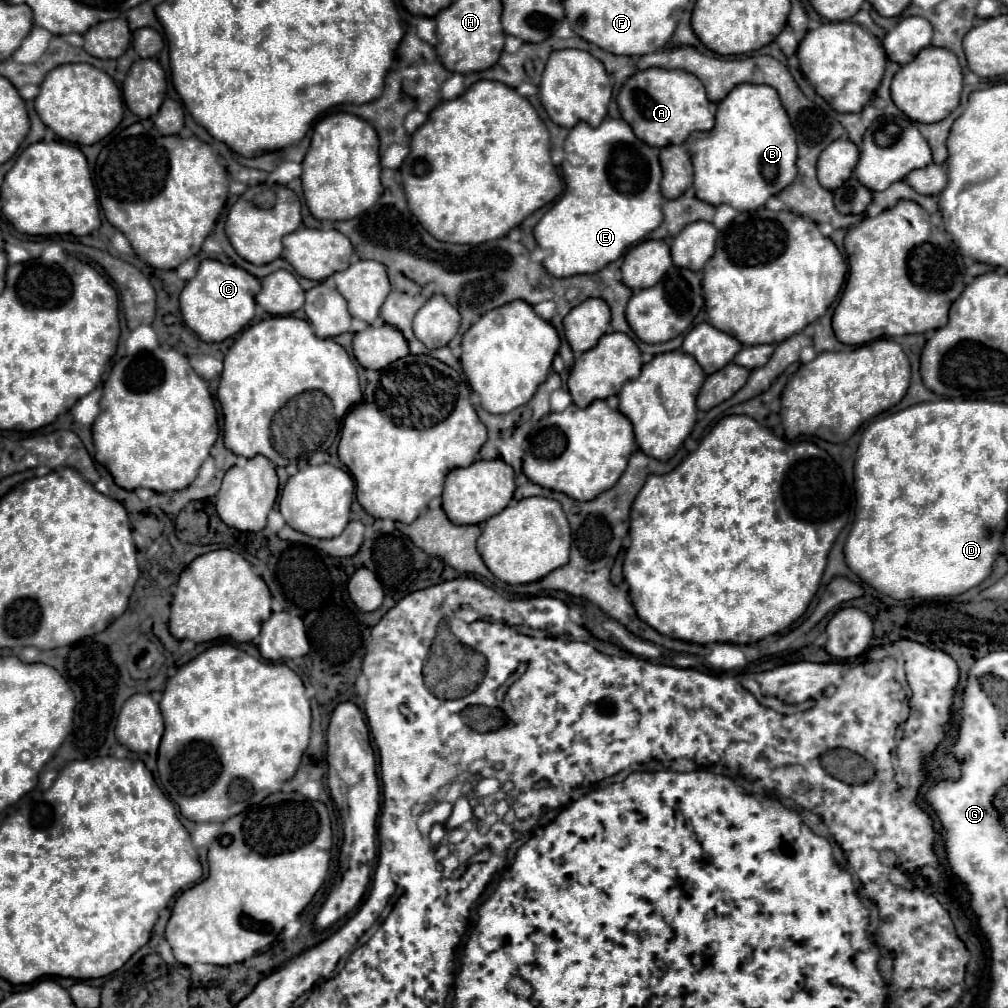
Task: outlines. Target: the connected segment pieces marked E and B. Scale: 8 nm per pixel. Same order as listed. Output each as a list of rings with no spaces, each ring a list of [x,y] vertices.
[[[605,118],[597,128],[579,122],[571,128],[563,144],[565,154],[581,156],[581,164],[565,160],[561,164],[565,178],[565,194],[551,206],[551,210],[537,222],[533,234],[539,248],[545,252],[543,266],[553,276],[575,276],[575,274],[593,274],[605,268],[607,264],[619,260],[629,246],[643,240],[663,222],[663,196],[659,182],[663,178],[659,166],[659,150],[641,142],[631,126],[623,118]]]
[[[763,84],[735,86],[717,108],[713,130],[691,134],[687,148],[695,170],[695,194],[713,206],[729,204],[737,210],[757,210],[767,198],[789,186],[793,170],[797,170],[793,126],[789,126],[789,116],[777,98],[777,90]]]

